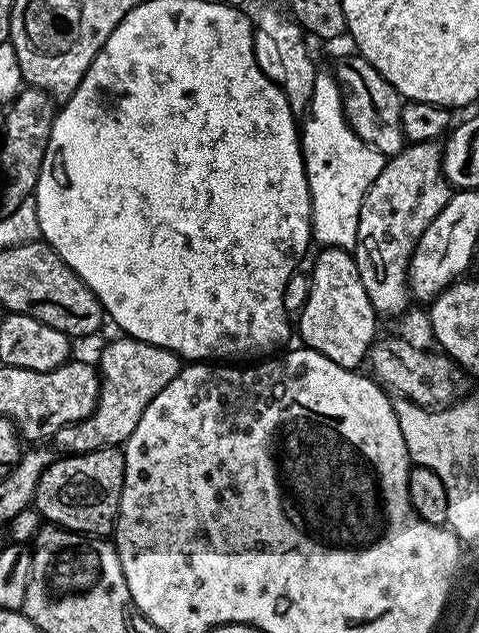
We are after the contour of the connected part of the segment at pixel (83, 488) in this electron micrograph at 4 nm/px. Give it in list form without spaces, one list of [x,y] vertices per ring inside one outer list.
[[[118,447],[93,453],[67,455],[50,463],[37,481],[33,506],[48,524],[78,531],[80,535],[107,537],[114,532],[125,481],[125,457]]]

